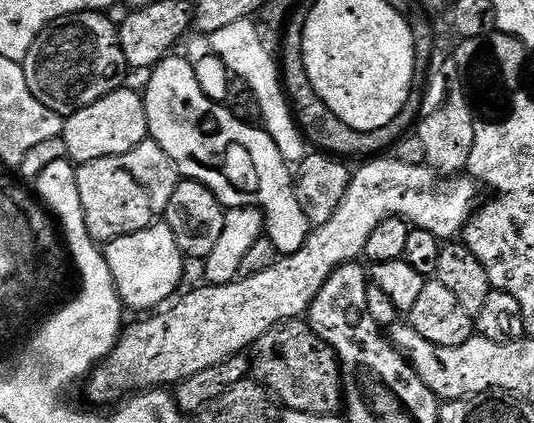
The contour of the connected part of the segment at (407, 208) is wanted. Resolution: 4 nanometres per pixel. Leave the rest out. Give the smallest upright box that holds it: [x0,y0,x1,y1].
[86,159,480,405]

